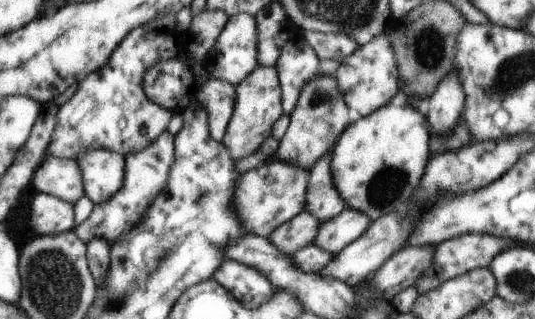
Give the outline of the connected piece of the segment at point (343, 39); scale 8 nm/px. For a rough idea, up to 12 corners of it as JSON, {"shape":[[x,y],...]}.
{"shape":[[303,31],[319,60],[345,61],[359,46],[346,33]]}

